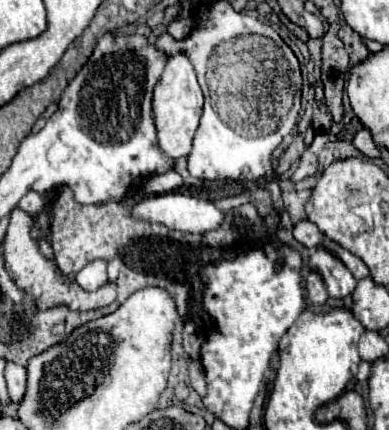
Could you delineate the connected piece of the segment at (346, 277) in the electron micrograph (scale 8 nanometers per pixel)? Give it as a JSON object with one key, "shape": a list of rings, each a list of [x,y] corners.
{"shape":[[[318,246],[316,254],[312,254],[310,258],[310,268],[318,270],[326,282],[328,294],[332,298],[344,298],[350,292],[354,292],[358,280],[352,276],[352,272],[342,264],[342,260],[338,260],[334,256],[334,252],[330,252],[324,246]]]}

